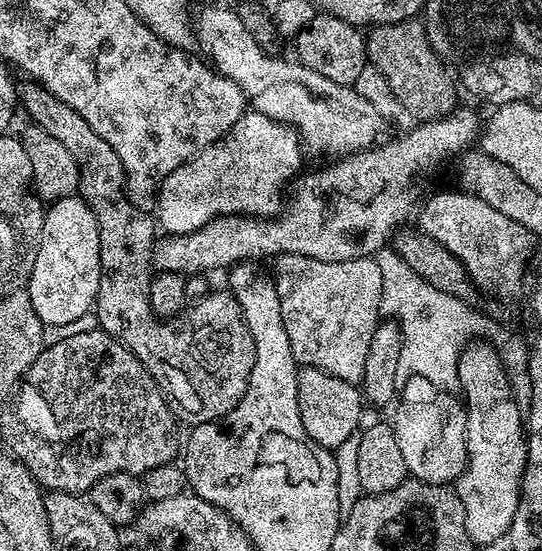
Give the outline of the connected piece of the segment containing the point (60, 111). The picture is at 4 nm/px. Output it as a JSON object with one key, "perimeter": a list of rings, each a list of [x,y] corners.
{"perimeter":[[[27,84],[21,90],[21,106],[27,109],[27,114],[31,117],[30,121],[36,126],[40,126],[53,140],[61,140],[69,152],[73,152],[73,160],[77,160],[79,165],[79,194],[89,204],[91,211],[97,216],[97,228],[101,236],[101,284],[95,297],[93,312],[99,318],[102,330],[111,334],[114,338],[119,334],[119,298],[151,298],[151,280],[153,274],[152,251],[156,247],[157,222],[148,211],[137,208],[130,200],[129,187],[127,185],[127,169],[121,164],[121,156],[93,132],[89,126],[89,120],[81,116],[70,102],[57,100],[38,84]]]}

